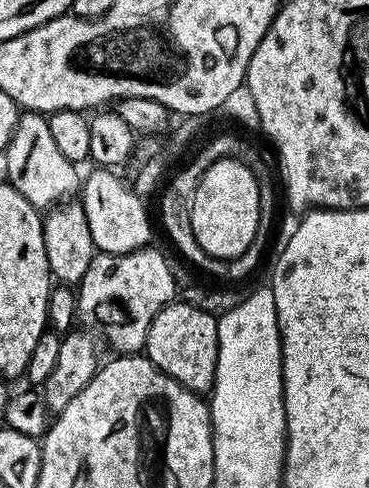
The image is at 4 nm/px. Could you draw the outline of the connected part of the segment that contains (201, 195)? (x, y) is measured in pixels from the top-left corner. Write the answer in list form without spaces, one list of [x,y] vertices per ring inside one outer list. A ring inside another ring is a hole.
[[[218,160],[205,170],[189,201],[191,229],[212,260],[235,260],[249,250],[257,234],[259,187],[252,165],[241,160]]]

